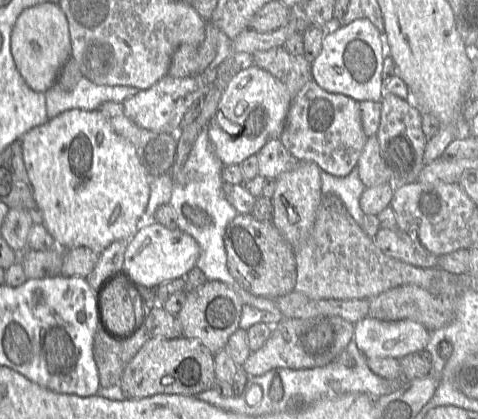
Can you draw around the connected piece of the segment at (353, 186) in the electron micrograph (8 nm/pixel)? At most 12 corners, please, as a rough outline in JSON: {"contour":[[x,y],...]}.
{"contour":[[357,165],[344,177],[320,171],[322,194],[333,193],[363,229]]}

